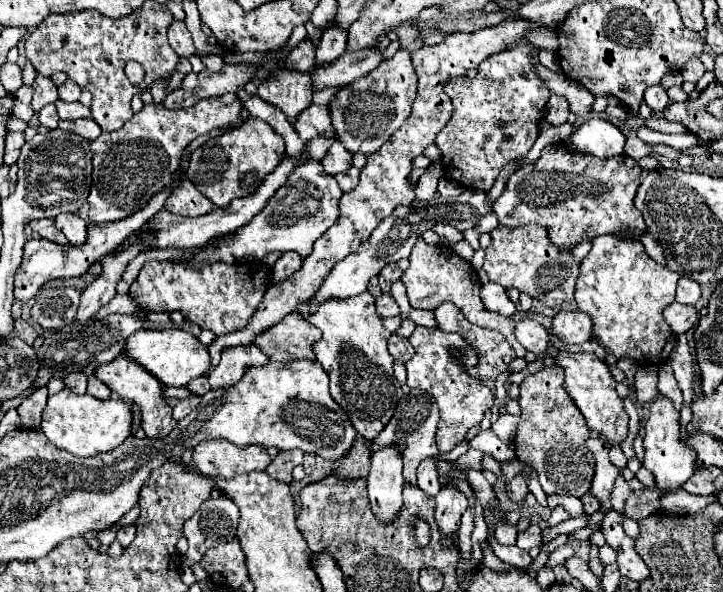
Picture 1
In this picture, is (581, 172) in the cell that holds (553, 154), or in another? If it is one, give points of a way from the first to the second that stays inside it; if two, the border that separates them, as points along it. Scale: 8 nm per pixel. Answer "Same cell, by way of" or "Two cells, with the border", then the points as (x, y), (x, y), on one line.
Same cell, by way of (566, 166)

